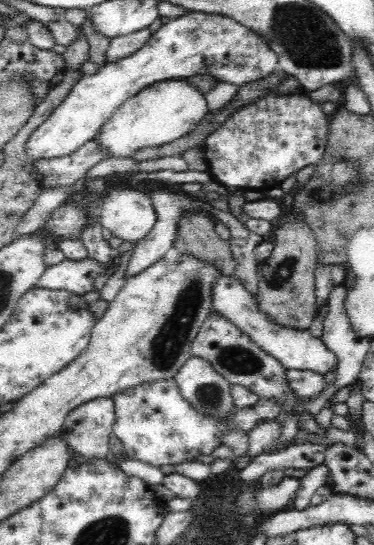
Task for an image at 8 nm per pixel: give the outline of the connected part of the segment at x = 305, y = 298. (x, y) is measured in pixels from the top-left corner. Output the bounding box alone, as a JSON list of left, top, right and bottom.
[257,221,317,330]

